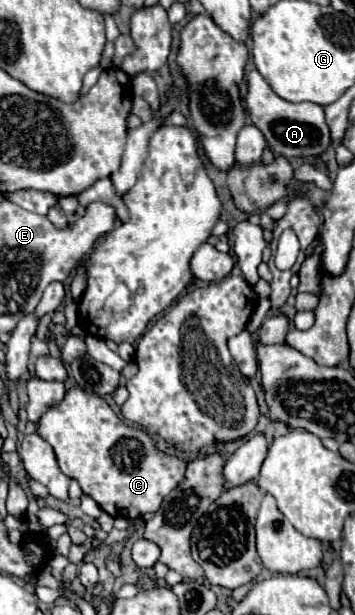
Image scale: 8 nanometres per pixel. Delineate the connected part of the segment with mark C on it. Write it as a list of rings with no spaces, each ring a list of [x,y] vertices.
[[[83,388],[67,390],[65,398],[39,418],[37,434],[53,446],[61,472],[77,480],[81,490],[113,518],[157,512],[163,498],[181,482],[187,466],[175,456],[161,454],[151,436],[121,422],[101,396],[87,394]]]

